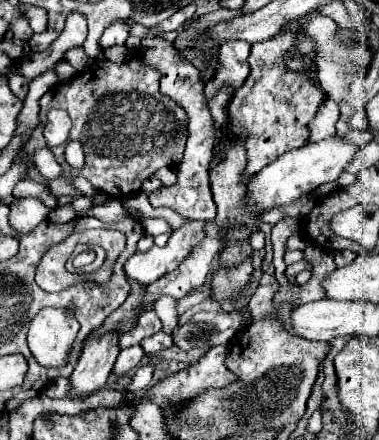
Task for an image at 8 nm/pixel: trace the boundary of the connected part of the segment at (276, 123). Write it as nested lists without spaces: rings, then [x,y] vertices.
[[[282,33],[282,35],[276,35],[274,39],[254,43],[250,59],[248,59],[252,71],[250,71],[246,83],[240,89],[236,89],[236,93],[230,101],[228,129],[230,129],[230,133],[238,135],[246,143],[246,151],[248,151],[248,167],[244,173],[246,177],[256,175],[260,169],[264,169],[264,165],[270,165],[272,161],[276,161],[276,157],[280,157],[280,153],[288,153],[288,149],[298,149],[300,145],[304,145],[304,141],[308,139],[306,125],[316,115],[320,103],[326,99],[326,95],[322,91],[318,91],[304,73],[292,73],[284,67],[284,57],[290,57],[290,55],[300,57],[292,49],[292,43],[294,43],[294,33]]]

